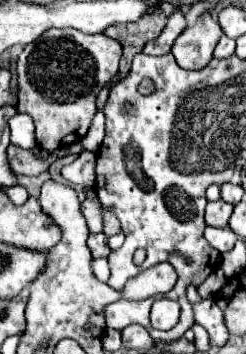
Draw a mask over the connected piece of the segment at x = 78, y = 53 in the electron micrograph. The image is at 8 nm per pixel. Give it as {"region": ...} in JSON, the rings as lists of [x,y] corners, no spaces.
{"region":[[[74,28],[66,30],[50,30],[42,34],[34,44],[24,46],[16,60],[16,76],[18,76],[18,112],[26,112],[32,116],[36,126],[36,142],[44,150],[56,150],[68,144],[74,144],[82,140],[92,124],[92,118],[96,114],[94,100],[98,96],[98,90],[110,82],[118,74],[118,62],[122,56],[122,46],[118,40],[108,38],[106,34],[90,36],[82,34]]]}

